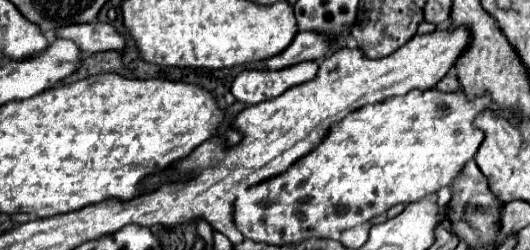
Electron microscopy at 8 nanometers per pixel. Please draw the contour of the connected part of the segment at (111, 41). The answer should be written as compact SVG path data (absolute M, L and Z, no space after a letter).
M90 22L90 24L72 24L56 30L58 38L68 38L76 42L86 54L118 50L122 52L126 46L124 36L112 24L106 22Z

